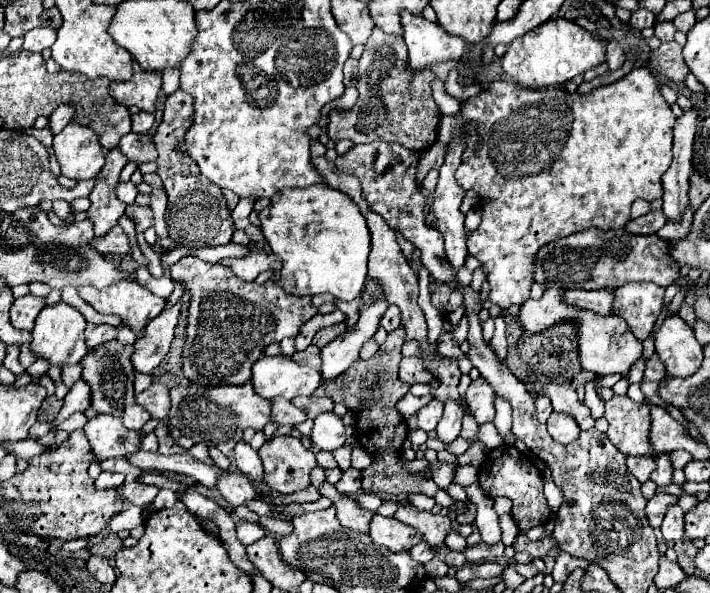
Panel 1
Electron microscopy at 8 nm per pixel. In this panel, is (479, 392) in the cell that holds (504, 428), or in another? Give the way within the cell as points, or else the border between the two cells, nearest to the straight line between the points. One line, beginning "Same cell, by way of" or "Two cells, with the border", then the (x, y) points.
Two cells, with the border (493, 422), (496, 415), (496, 409), (494, 406), (496, 395)

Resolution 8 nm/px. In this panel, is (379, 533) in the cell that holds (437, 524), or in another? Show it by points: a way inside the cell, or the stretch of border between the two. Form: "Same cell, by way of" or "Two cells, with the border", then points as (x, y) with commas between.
Two cells, with the border (395, 516), (395, 519), (402, 521), (402, 524), (414, 527), (418, 532), (421, 532), (421, 535), (423, 536), (424, 540)

